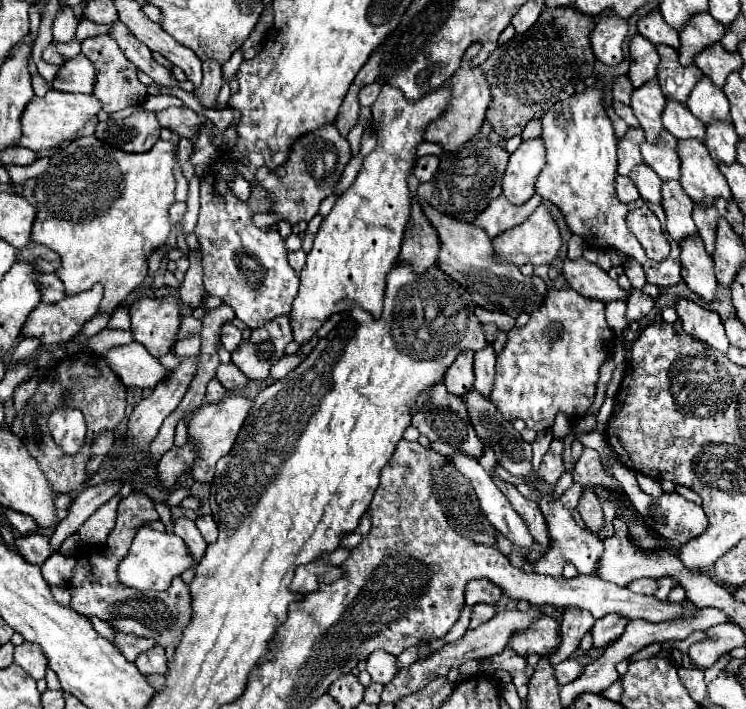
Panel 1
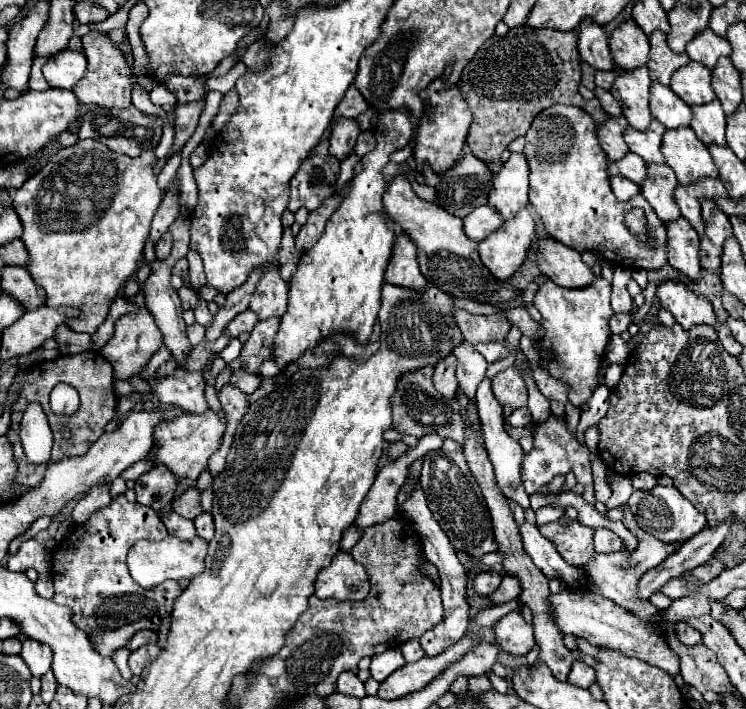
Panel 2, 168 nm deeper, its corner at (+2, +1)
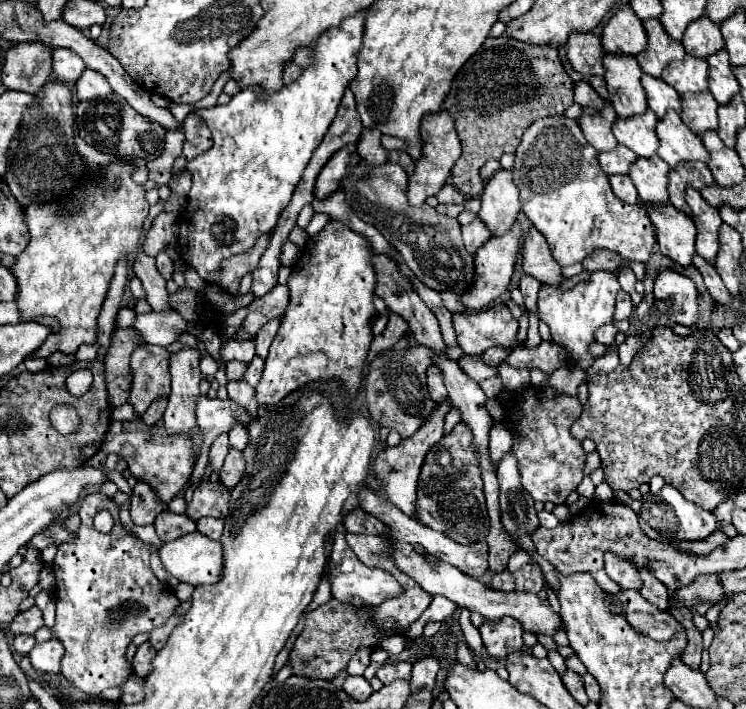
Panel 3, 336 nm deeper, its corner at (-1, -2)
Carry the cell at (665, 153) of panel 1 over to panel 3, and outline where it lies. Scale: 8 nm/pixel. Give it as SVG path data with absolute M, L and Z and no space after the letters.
M649 109L647 115L641 115L639 119L617 119L613 133L621 145L629 147L639 157L651 157L659 149L655 125L657 117Z

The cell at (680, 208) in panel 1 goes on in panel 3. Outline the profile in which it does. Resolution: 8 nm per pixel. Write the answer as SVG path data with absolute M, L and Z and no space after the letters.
M653 155L651 159L639 157L635 161L635 167L631 167L631 179L637 187L639 197L647 205L667 205L667 183L669 183L669 165L659 159L659 155Z

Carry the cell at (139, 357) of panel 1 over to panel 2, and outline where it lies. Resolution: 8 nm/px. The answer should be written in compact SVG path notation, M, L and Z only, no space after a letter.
M184 372L164 378L164 380L148 380L152 386L152 392L156 398L164 404L174 404L180 406L184 412L190 414L200 414L208 410L208 402L204 396L206 382L202 378L202 372Z

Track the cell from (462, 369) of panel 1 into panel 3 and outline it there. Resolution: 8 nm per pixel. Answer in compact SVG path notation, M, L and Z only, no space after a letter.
M431 365L431 367L427 369L427 387L429 387L429 391L431 391L431 397L433 397L437 403L441 403L441 401L447 399L447 389L445 389L443 373L441 373L441 369L435 367L435 365Z

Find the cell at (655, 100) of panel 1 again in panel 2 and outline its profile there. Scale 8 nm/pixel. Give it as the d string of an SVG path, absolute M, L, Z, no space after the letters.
M616 68L618 76L610 88L612 96L616 96L616 100L620 102L622 106L622 114L626 116L628 124L636 130L646 130L650 120L652 120L652 114L650 114L650 108L648 108L648 90L650 90L650 76L648 76L648 68L638 68L638 72L620 72Z

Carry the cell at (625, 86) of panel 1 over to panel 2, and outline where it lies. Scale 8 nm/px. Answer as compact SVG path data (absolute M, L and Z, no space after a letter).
M610 70L610 72L596 72L594 84L600 86L600 88L604 88L604 90L610 90L614 78L616 78L616 72L614 72L614 70Z

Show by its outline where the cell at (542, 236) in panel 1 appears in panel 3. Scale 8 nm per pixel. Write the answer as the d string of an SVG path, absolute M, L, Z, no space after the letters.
M517 221L505 235L491 237L491 239L475 253L475 287L471 287L471 291L461 297L461 301L463 301L463 305L465 305L467 309L487 307L491 301L495 301L501 293L507 291L507 287L509 287L509 283L511 283L511 275L513 275L515 261L517 261L521 237L523 237L523 229L521 229L521 223Z

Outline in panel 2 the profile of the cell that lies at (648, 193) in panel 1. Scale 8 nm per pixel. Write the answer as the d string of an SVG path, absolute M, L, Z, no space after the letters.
M628 152L624 158L616 160L616 162L610 162L608 164L608 172L614 176L624 176L628 180L632 180L634 184L642 184L642 180L646 178L646 164L640 156Z

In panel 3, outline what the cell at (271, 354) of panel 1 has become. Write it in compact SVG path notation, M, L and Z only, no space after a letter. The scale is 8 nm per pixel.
M271 319L271 321L265 323L265 327L257 333L255 343L257 343L257 355L259 355L261 359L267 357L269 347L271 347L271 343L273 343L273 339L275 339L277 329L279 329L279 319Z

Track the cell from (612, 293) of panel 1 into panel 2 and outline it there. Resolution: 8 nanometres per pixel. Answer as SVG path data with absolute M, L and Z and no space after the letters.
M552 238L538 240L536 264L540 272L562 288L584 288L592 282L594 274L582 262L580 254Z

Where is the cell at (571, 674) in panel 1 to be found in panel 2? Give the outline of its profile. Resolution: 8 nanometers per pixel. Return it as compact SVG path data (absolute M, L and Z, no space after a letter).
M576 660L574 666L572 666L572 670L570 670L568 682L574 684L574 686L578 686L578 688L590 688L594 684L594 680L596 680L594 678L594 668L590 668L584 662Z

